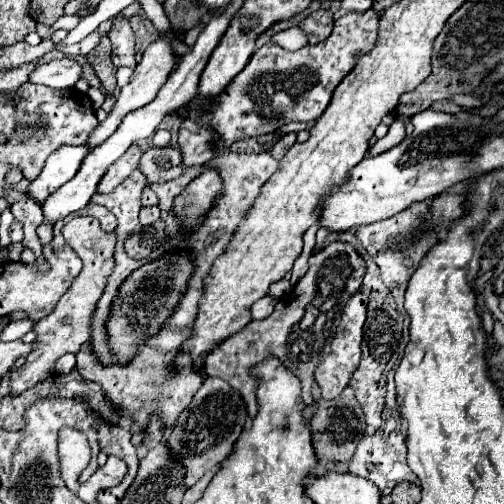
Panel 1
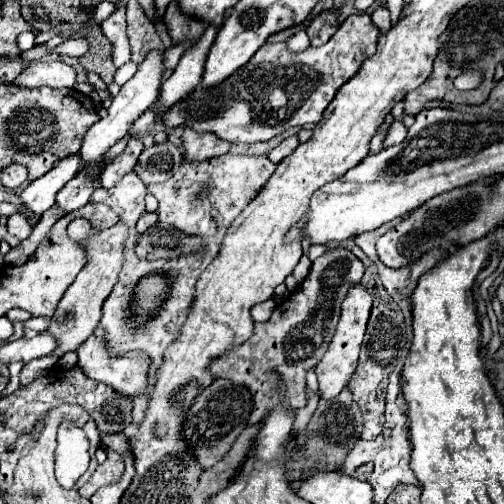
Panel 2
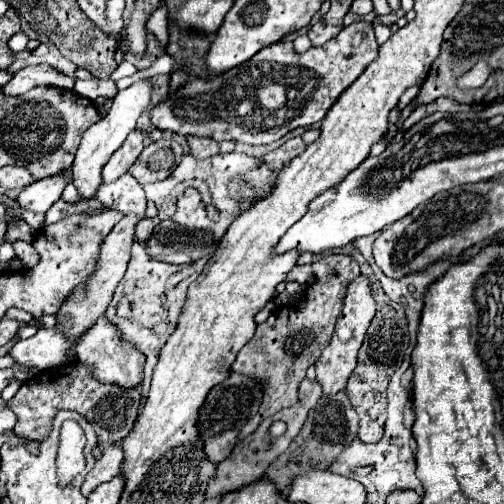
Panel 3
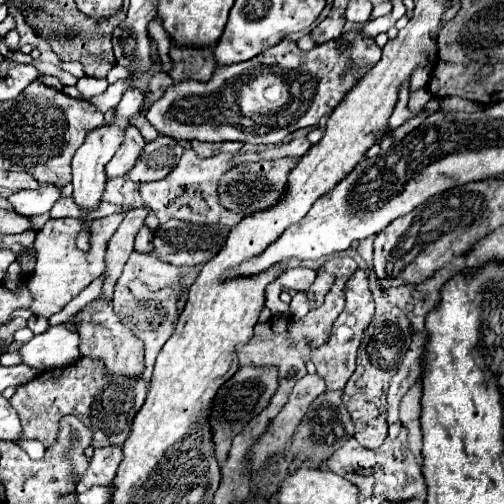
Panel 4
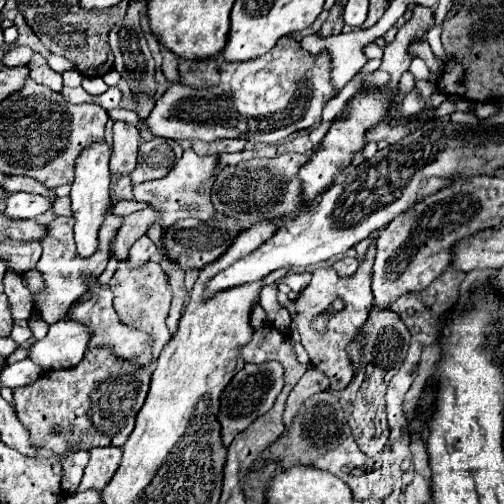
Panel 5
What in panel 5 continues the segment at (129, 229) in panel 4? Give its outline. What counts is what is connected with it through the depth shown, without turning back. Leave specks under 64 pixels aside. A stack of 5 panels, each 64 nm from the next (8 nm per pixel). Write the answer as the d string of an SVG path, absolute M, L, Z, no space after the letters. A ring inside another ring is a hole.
M144 208L144 210L132 212L130 216L124 218L124 224L120 226L120 230L116 234L116 242L114 242L114 256L120 262L128 258L128 250L142 234L146 234L146 230L152 222L158 222L154 208Z

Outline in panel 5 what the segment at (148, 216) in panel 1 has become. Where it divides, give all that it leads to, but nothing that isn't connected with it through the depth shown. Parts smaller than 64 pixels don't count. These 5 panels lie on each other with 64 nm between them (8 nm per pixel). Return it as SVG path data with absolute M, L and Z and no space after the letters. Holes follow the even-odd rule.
M144 234L144 236L140 236L140 240L136 240L136 244L130 248L130 256L128 256L128 260L130 260L130 264L132 266L140 266L140 264L144 264L144 262L148 262L150 258L154 258L154 254L156 254L156 244Z

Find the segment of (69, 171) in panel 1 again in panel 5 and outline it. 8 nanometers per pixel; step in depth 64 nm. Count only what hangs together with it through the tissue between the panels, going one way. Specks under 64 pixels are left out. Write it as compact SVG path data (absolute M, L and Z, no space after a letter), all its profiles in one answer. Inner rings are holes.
M16 192L8 196L8 208L4 210L10 218L36 218L38 214L52 208L52 200L46 196L34 196L26 192Z

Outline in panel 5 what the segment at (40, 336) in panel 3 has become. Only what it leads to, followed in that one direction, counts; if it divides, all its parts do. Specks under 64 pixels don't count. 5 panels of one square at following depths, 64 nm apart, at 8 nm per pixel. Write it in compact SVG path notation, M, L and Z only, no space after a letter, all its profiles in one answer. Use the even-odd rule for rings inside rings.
M60 320L50 326L42 340L36 340L28 348L28 360L38 364L44 372L72 368L82 360L88 340L90 332L82 324Z

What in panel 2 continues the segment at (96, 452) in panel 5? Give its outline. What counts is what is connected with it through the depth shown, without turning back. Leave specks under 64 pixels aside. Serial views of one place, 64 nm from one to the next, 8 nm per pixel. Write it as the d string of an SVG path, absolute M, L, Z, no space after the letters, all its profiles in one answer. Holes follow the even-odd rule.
M108 450L106 454L108 454L106 462L104 462L104 464L98 464L96 472L92 474L92 478L78 490L80 496L92 498L98 486L114 484L114 482L118 482L120 476L124 474L124 460L122 460L122 456L120 456L118 452L112 452L112 450Z

